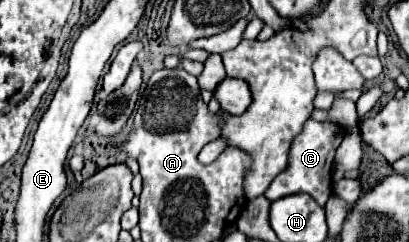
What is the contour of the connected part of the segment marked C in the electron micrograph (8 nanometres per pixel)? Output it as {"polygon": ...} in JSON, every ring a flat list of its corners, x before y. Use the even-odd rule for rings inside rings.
{"polygon":[[310,118,304,124,302,132,292,140,286,170,282,170,272,180,272,184,268,186,264,196,270,202,274,202,274,200,290,196,290,194,306,192,324,208,328,198,332,196,332,158,334,158,334,150,340,146,342,138,344,138,344,130,340,126,336,126,332,122,318,122,318,120]]}

